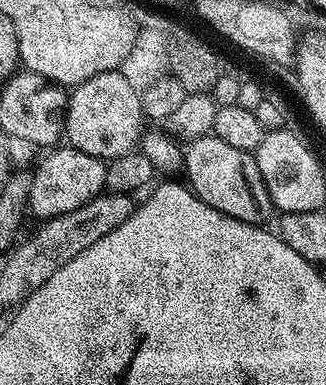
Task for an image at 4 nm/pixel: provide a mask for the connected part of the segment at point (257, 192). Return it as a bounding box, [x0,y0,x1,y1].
[183,135,272,226]

